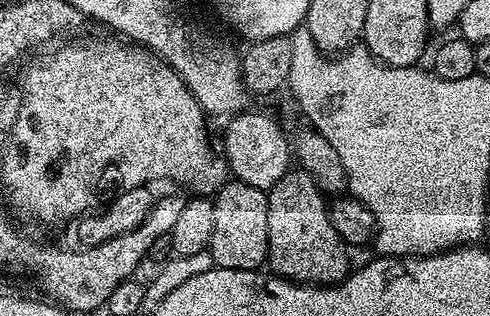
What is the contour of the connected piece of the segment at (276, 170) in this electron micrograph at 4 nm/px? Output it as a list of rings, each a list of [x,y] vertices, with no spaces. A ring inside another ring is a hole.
[[[244,111],[242,114],[235,114],[226,121],[227,129],[223,132],[223,152],[227,155],[227,164],[231,167],[230,175],[234,179],[245,182],[254,188],[270,190],[279,179],[286,174],[293,164],[293,144],[283,133],[283,128],[271,116],[263,112]]]

